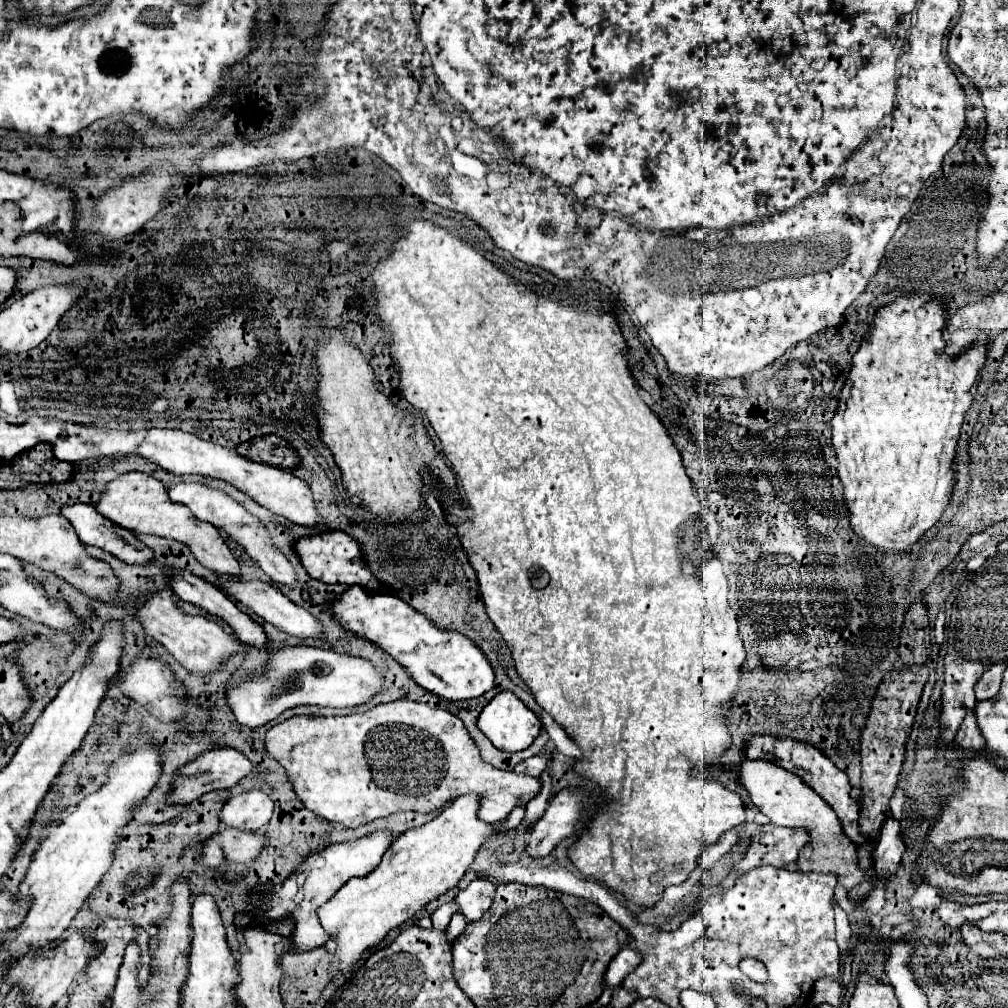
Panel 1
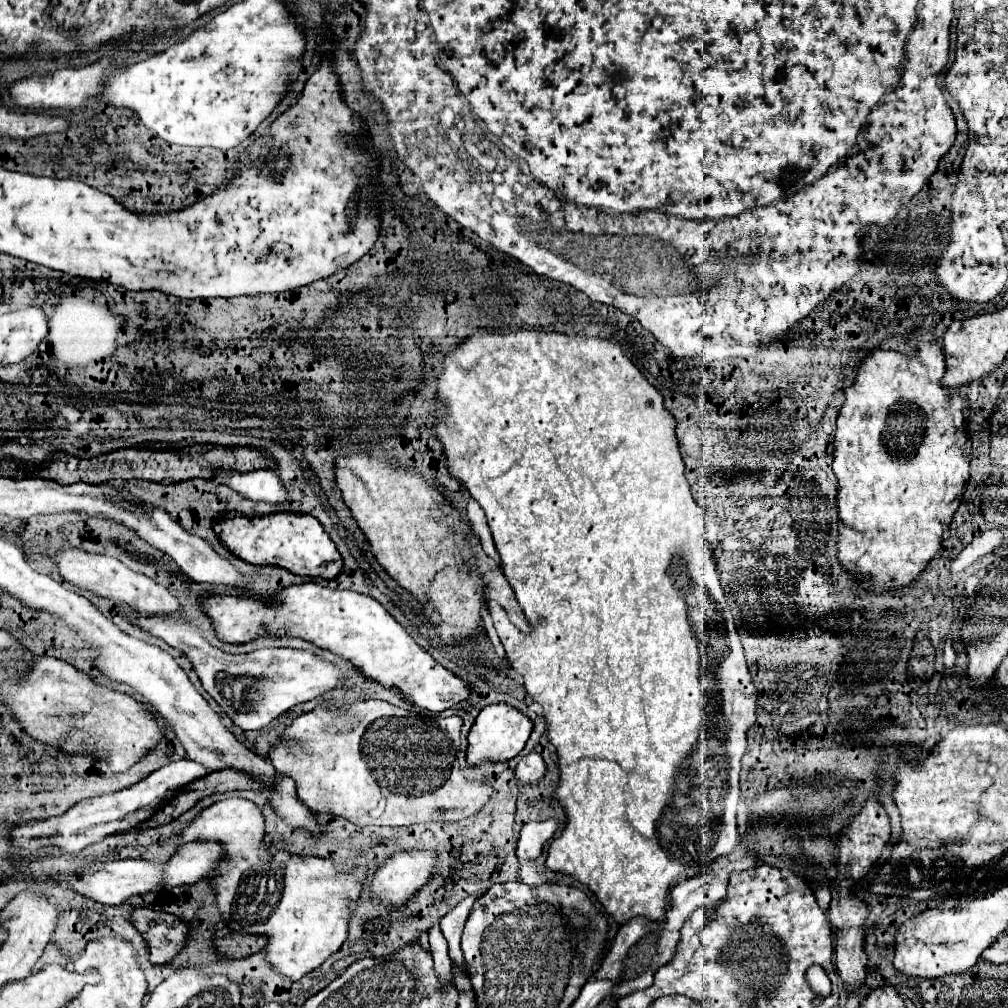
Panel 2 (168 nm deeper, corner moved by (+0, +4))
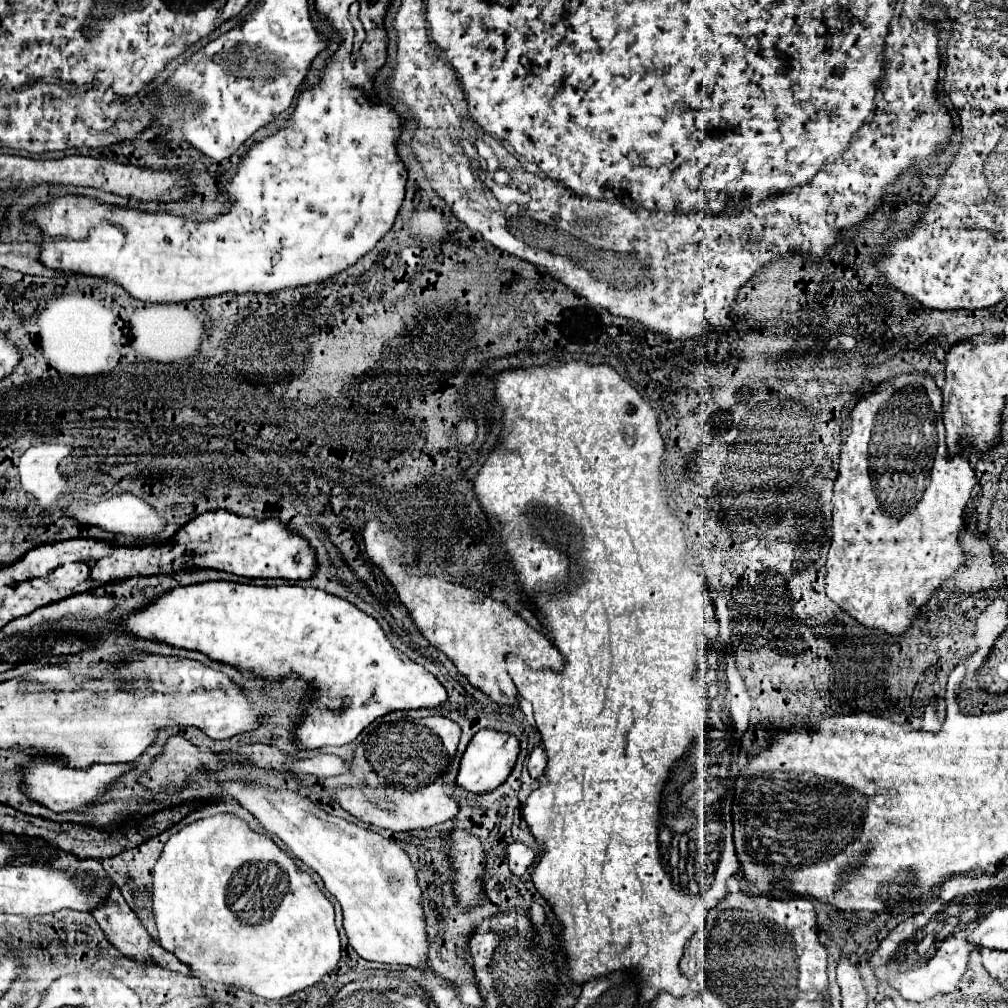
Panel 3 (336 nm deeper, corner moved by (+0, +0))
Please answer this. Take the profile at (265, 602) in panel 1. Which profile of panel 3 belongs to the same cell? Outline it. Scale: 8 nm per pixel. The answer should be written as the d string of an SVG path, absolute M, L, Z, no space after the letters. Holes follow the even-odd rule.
M128 493L114 495L104 501L96 501L96 503L74 499L74 501L70 501L68 515L78 519L80 523L96 525L96 527L110 531L110 533L122 533L122 535L134 535L134 537L156 537L158 533L164 531L164 519L160 515L156 515L156 511L146 501L142 501L140 497L128 495Z

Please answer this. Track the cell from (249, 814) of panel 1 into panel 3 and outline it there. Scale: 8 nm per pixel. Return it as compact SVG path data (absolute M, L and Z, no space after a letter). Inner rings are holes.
M236 815L194 821L172 835L156 863L152 891L160 945L188 965L192 977L232 985L264 999L282 999L318 983L340 961L332 903L270 837L254 833Z

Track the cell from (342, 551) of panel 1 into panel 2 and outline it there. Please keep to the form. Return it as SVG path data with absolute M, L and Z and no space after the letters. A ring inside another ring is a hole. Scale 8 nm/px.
M274 513L268 517L240 517L230 515L222 521L216 521L216 533L228 545L228 549L254 565L280 565L302 577L322 577L336 579L340 569L344 569L340 551L336 549L330 535L324 531L322 523L312 515L290 515Z

